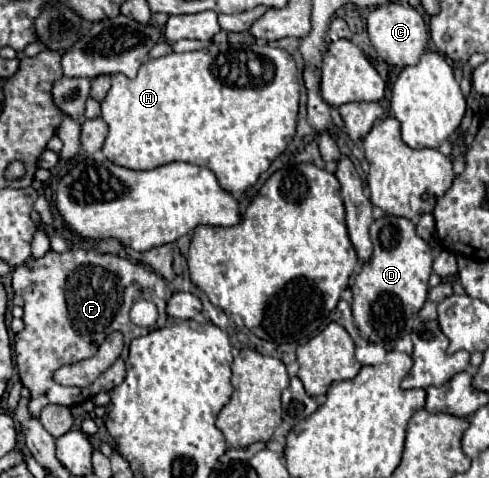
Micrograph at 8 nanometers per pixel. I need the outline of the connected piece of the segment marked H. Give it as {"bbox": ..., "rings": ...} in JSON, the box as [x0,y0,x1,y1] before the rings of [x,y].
{"bbox":[102,45,300,193],"rings":[[[210,45],[208,49],[202,51],[190,51],[190,53],[168,53],[164,57],[158,59],[148,59],[146,63],[142,63],[142,67],[138,69],[138,75],[134,79],[128,79],[124,75],[114,75],[112,77],[112,89],[108,91],[106,99],[102,101],[102,119],[108,123],[108,137],[104,141],[102,153],[116,165],[120,167],[128,167],[128,169],[156,169],[160,165],[166,163],[174,163],[174,161],[186,161],[186,163],[194,163],[194,165],[202,165],[208,167],[216,173],[220,185],[230,191],[230,193],[244,193],[248,187],[252,187],[258,177],[270,167],[270,163],[284,153],[284,149],[288,147],[288,143],[294,139],[296,135],[296,119],[298,119],[298,97],[300,97],[300,85],[298,85],[298,77],[296,77],[296,63],[292,59],[292,55],[284,49],[278,47],[270,47],[270,45],[240,45],[240,47],[232,47],[232,45]]]}

